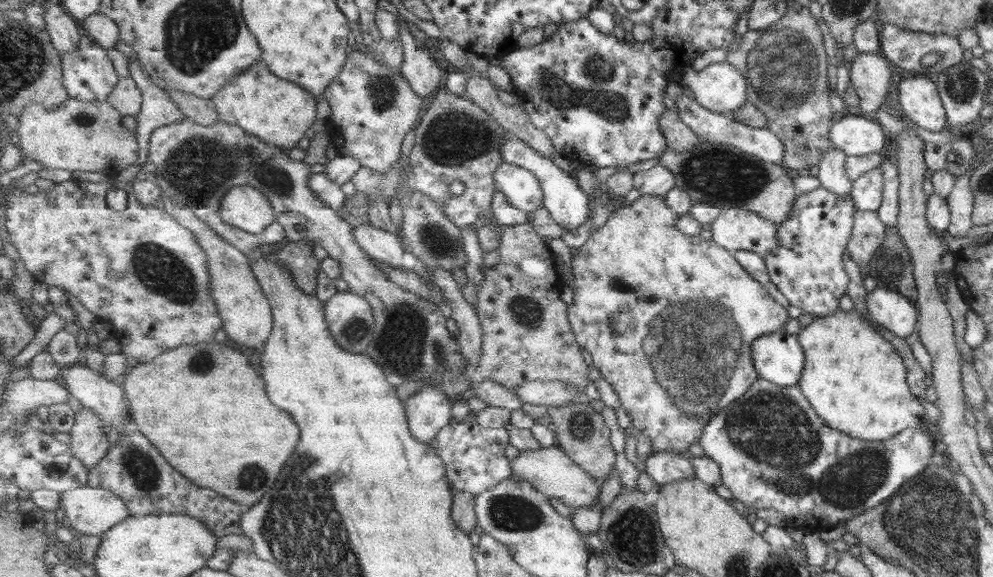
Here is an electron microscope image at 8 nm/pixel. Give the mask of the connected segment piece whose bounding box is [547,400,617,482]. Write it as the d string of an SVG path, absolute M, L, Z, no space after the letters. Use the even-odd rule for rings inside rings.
M585 400L547 407L552 424L556 427L557 446L563 449L581 468L596 480L603 482L614 473L617 454L611 446L611 430L607 428L600 412L595 412Z

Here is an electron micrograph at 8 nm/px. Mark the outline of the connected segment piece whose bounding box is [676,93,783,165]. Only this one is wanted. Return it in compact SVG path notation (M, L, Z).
M687 93L676 100L676 105L681 120L701 138L701 141L711 144L727 144L727 146L733 146L733 148L739 149L740 152L757 157L767 164L781 165L783 146L766 128L753 128L752 125L743 125L739 121L733 121L728 114L710 112L697 103L696 100L688 98Z

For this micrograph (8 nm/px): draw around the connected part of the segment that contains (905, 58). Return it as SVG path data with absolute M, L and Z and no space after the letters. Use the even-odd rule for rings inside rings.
M882 23L879 24L878 41L880 44L883 57L888 60L889 65L895 65L897 68L903 68L903 70L913 70L913 72L928 71L928 68L924 68L919 60L921 56L929 52L941 52L943 58L937 63L936 68L947 68L954 64L964 65L962 60L963 49L957 42L957 37L947 36L946 34L931 34L921 31L907 30L899 28L894 24Z

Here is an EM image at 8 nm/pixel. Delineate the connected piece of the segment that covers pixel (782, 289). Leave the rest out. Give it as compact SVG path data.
M820 187L811 192L797 192L785 220L776 226L779 246L761 257L769 280L791 306L797 306L803 313L812 314L814 317L829 316L836 311L839 298L846 294L848 276L843 270L841 253L851 236L852 216L855 211L849 194L838 196Z

